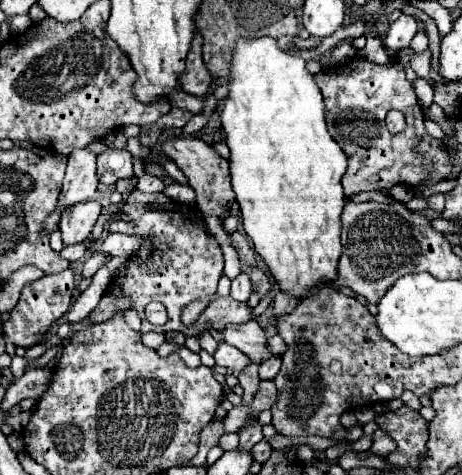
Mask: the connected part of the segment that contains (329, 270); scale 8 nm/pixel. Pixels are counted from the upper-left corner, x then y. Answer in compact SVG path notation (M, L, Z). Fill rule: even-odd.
M271 36L241 38L231 50L229 94L221 102L221 128L231 150L229 170L241 206L243 228L281 290L301 298L309 296L309 288L317 282L329 282L337 276L337 260L341 256L341 212L345 206L341 178L347 170L347 156L329 136L325 124L321 90L305 64L303 58L281 50Z

